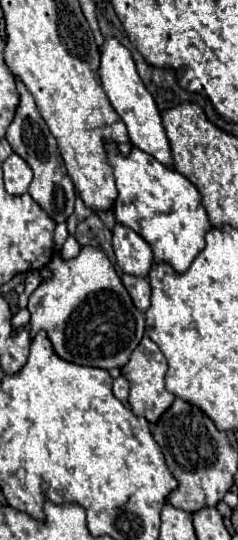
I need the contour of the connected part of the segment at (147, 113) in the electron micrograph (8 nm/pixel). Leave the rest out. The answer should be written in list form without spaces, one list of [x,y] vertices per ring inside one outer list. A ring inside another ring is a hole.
[[[107,39],[105,41],[103,51],[101,51],[101,69],[99,69],[99,75],[101,75],[103,89],[105,89],[111,105],[113,105],[113,109],[117,111],[117,115],[121,117],[121,121],[127,125],[131,143],[137,149],[153,155],[167,169],[173,169],[171,145],[169,145],[169,139],[165,135],[161,113],[159,113],[159,109],[155,105],[155,99],[151,97],[151,93],[141,83],[129,49],[125,49],[117,39]]]

